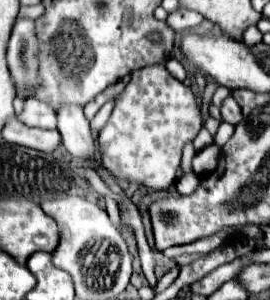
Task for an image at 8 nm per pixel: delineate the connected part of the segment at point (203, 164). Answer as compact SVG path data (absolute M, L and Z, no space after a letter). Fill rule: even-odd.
M215 143L209 145L209 147L205 147L203 151L199 151L199 153L195 155L195 159L193 159L193 171L199 173L199 175L215 171L219 153L221 153L221 149L219 149Z

